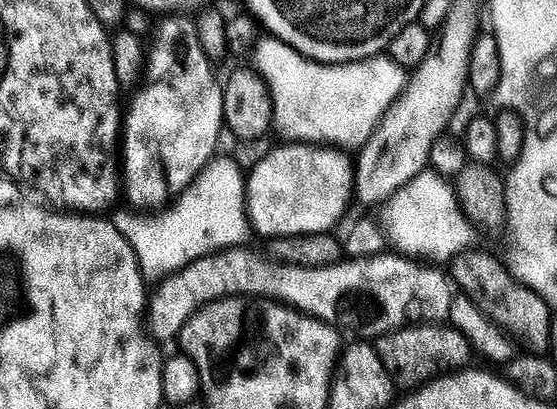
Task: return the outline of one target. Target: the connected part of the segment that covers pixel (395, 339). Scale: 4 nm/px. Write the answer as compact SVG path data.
M409 324L403 330L383 335L375 343L375 348L380 354L380 359L386 364L392 381L396 383L397 387L404 388L404 386L412 386L408 388L419 388L421 386L427 386L428 383L435 382L438 378L455 374L465 369L471 363L468 361L472 358L474 346L467 334L457 330L455 325L452 324L448 324L448 326L432 325L436 324Z

